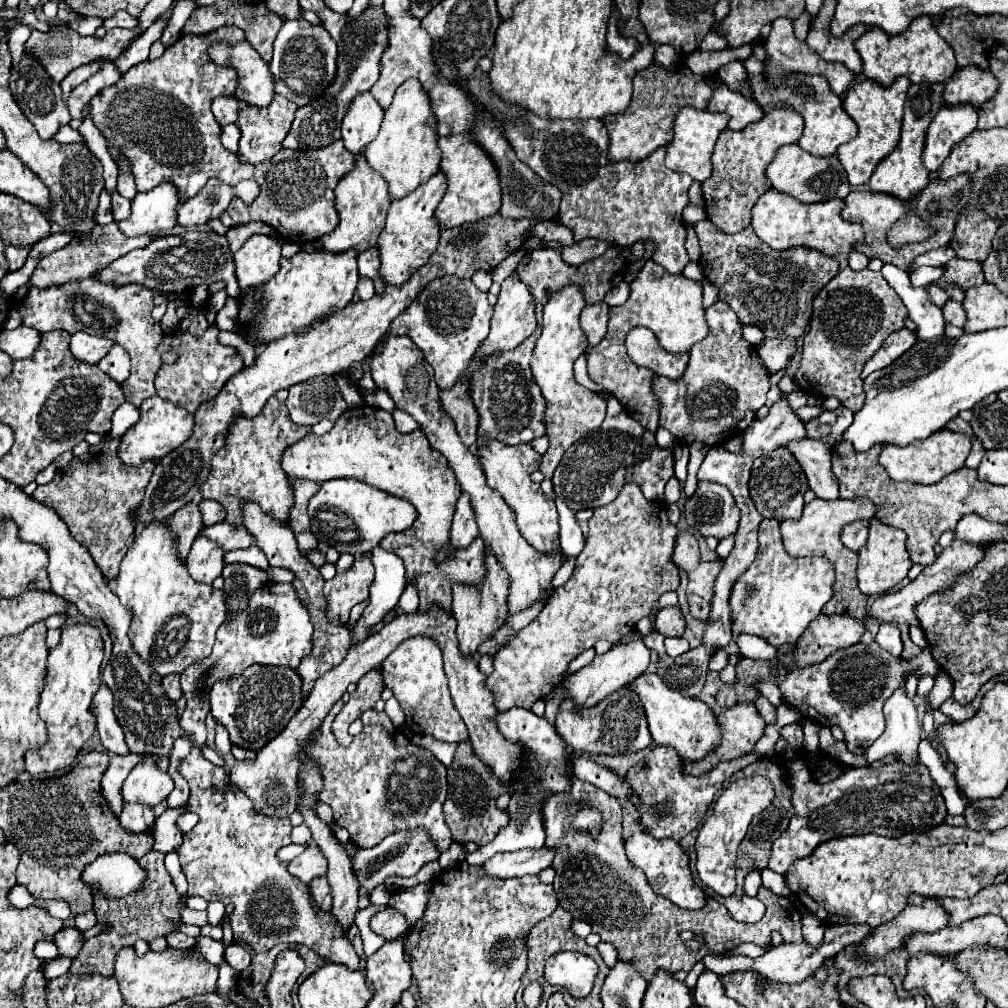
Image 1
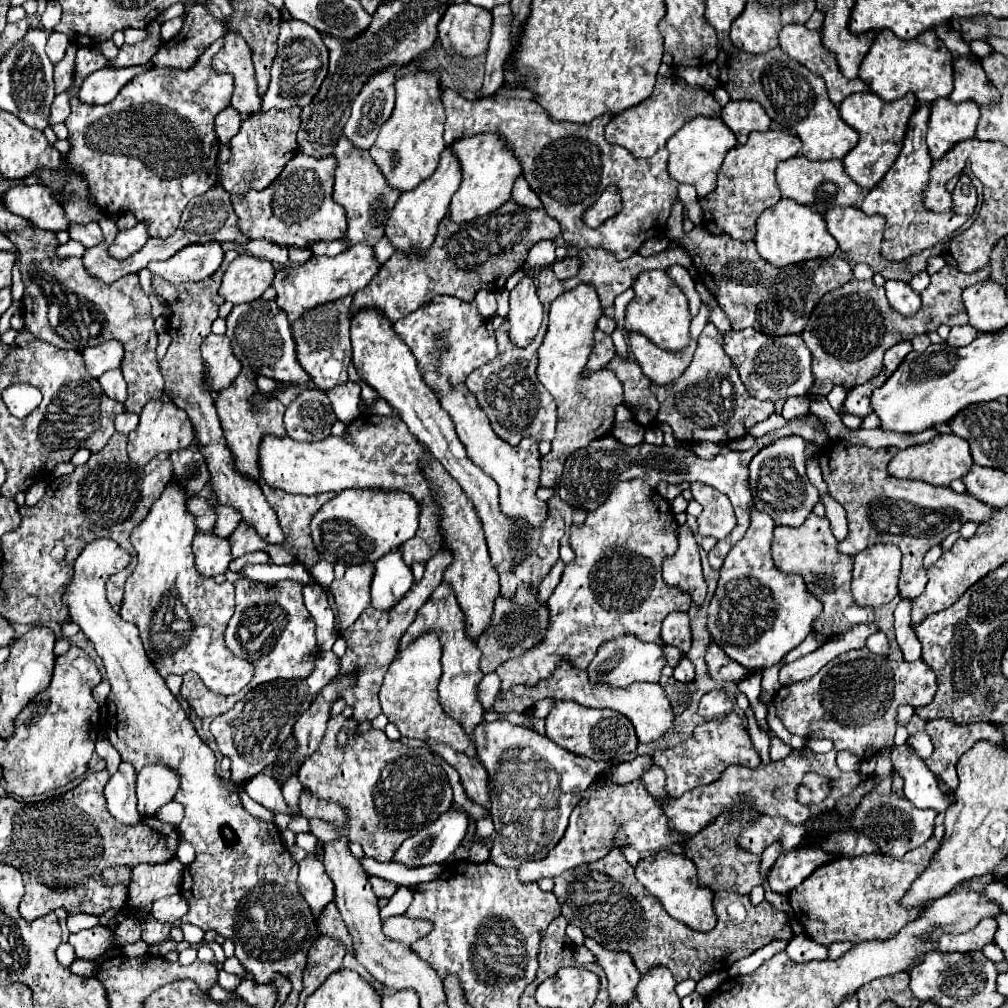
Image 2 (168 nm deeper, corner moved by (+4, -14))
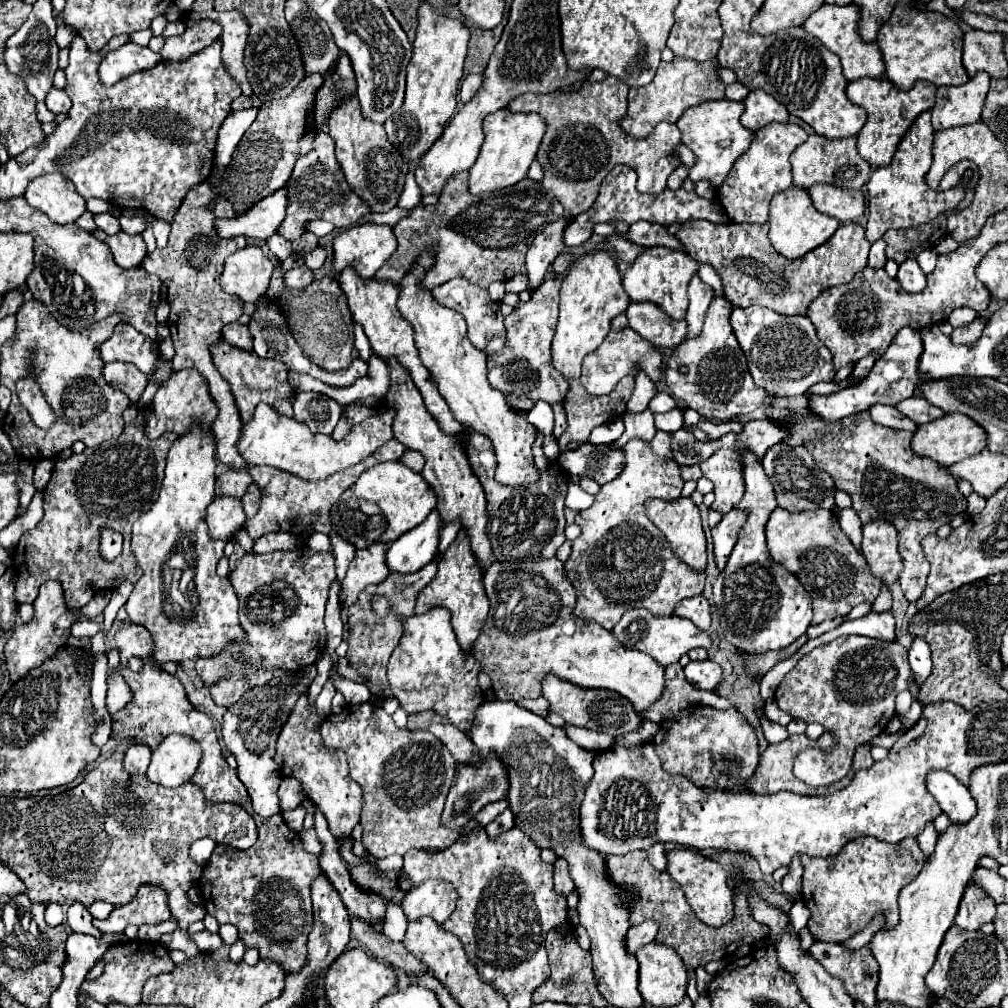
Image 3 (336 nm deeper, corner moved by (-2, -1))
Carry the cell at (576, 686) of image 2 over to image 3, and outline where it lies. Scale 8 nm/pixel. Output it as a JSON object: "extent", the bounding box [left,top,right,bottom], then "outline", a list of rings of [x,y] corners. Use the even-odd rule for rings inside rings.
{"extent":[471,558,663,712],"outline":[[[557,558],[537,560],[537,562],[535,562],[535,560],[529,560],[529,562],[515,562],[515,564],[513,564],[513,562],[493,562],[493,564],[485,570],[483,582],[485,582],[487,598],[489,598],[489,614],[487,614],[487,620],[485,620],[485,626],[483,626],[479,638],[477,638],[477,640],[473,642],[473,646],[471,646],[471,654],[481,662],[481,670],[483,670],[485,674],[489,674],[489,678],[491,678],[491,682],[493,682],[493,692],[495,692],[495,696],[497,696],[499,700],[513,700],[513,702],[519,702],[519,698],[539,698],[539,696],[541,696],[541,680],[543,680],[543,676],[549,674],[549,672],[553,672],[553,674],[557,674],[559,678],[569,680],[569,682],[573,682],[573,684],[577,684],[577,686],[583,686],[583,688],[607,688],[607,690],[613,690],[613,692],[625,696],[625,698],[633,704],[633,708],[635,708],[637,712],[643,712],[645,708],[649,708],[649,706],[661,696],[661,692],[663,692],[663,666],[661,666],[661,664],[657,664],[651,656],[647,656],[647,654],[643,654],[643,652],[639,652],[639,650],[633,650],[633,648],[623,646],[623,642],[619,642],[619,640],[615,638],[615,634],[603,630],[597,622],[587,622],[587,620],[581,620],[581,618],[577,618],[577,616],[573,614],[573,608],[575,608],[575,602],[577,602],[577,592],[575,592],[573,582],[571,582],[571,580],[567,578],[567,574],[565,574],[565,562],[561,562],[561,560],[557,560]]]}

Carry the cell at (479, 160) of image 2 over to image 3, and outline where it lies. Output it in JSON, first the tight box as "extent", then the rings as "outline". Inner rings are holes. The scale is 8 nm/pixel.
{"extent":[469,108,547,194],"outline":[[[503,108],[489,114],[483,120],[483,130],[485,130],[485,142],[481,146],[477,162],[469,170],[469,190],[473,194],[495,192],[527,178],[527,170],[535,160],[535,154],[547,130],[545,120],[535,112],[525,114],[525,112],[511,112]]]}

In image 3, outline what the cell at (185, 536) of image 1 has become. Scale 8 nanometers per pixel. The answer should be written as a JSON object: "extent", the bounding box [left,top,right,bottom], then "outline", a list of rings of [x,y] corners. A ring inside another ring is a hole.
{"extent":[215,468,253,496],"outline":[[[229,468],[227,472],[223,472],[217,478],[215,494],[217,496],[243,496],[251,482],[253,482],[253,478],[249,474],[249,468],[241,468],[241,470]]]}

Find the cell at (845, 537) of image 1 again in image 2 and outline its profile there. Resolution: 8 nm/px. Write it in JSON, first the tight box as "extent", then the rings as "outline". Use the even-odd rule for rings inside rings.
{"extent":[823,447,999,599],"outline":[[[897,447],[833,449],[829,451],[829,465],[823,467],[823,479],[829,487],[829,495],[833,495],[847,511],[849,521],[849,535],[839,541],[837,551],[855,557],[863,549],[871,547],[871,543],[897,545],[903,555],[899,593],[915,599],[927,585],[927,575],[923,571],[925,553],[939,545],[951,531],[959,531],[963,523],[987,523],[999,509],[981,503],[969,493],[955,493],[951,487],[893,479],[887,475],[887,465],[895,453]]]}

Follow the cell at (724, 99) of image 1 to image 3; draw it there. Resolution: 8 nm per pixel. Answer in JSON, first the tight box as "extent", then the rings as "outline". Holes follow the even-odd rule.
{"extent":[741,90,789,132],"outline":[[[751,90],[749,96],[743,100],[743,104],[745,104],[745,112],[741,116],[741,124],[753,132],[771,122],[789,120],[787,108],[763,90]]]}

